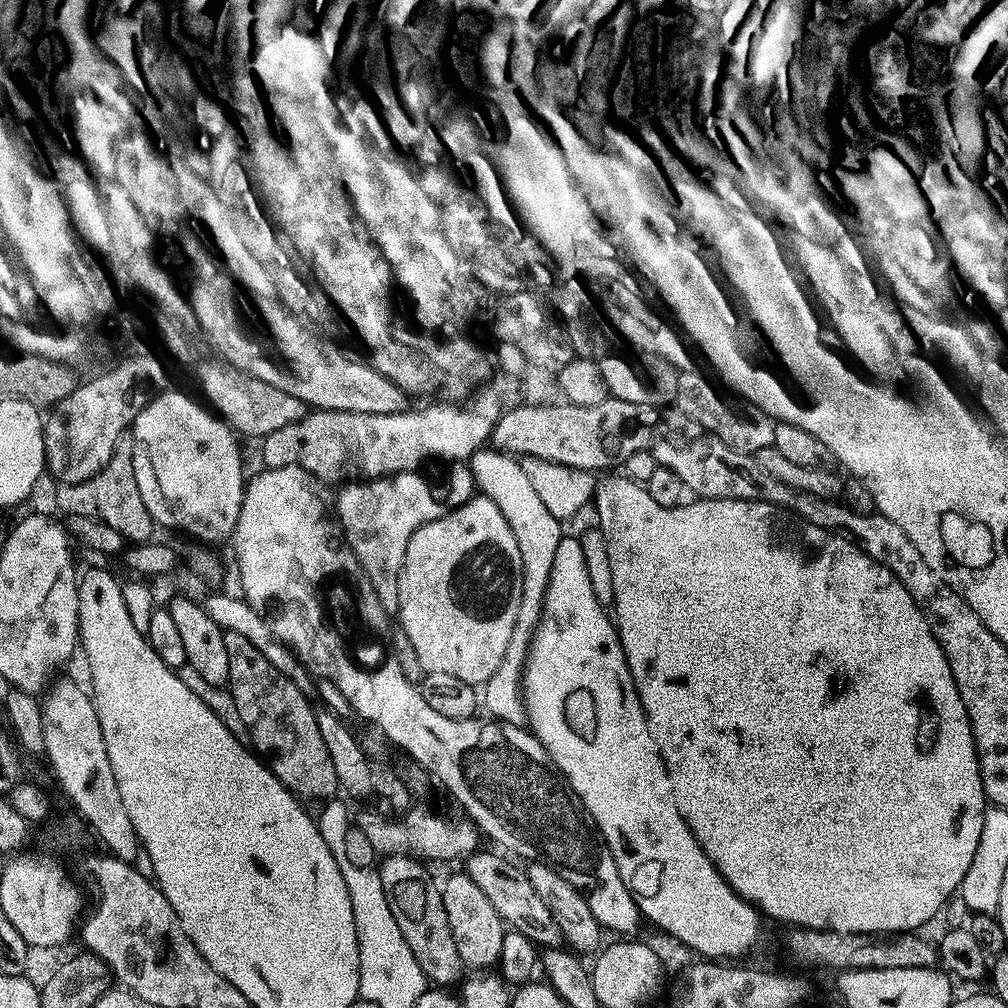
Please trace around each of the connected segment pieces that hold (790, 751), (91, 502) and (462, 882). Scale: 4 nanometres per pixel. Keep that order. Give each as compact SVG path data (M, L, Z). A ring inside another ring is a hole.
M612 474L612 475L609 475L609 476L608 476L608 477L607 477L607 478L604 478L604 479L601 479L601 480L600 480L600 481L599 481L599 484L598 484L598 487L597 487L597 490L596 490L596 495L595 495L595 499L594 499L594 509L595 509L595 508L596 508L596 516L597 516L597 518L598 518L598 519L600 519L600 524L598 524L598 528L599 528L599 531L601 531L601 532L603 532L603 534L604 534L604 541L605 541L605 542L606 542L606 546L607 546L607 547L608 547L608 553L609 553L609 554L610 554L610 569L611 569L611 571L612 571L612 572L613 572L613 573L614 573L614 582L613 582L613 584L614 584L614 596L613 596L613 598L614 598L614 623L615 623L615 625L616 625L616 631L617 631L617 632L619 632L619 633L620 633L620 641L621 641L621 642L622 642L622 646L623 646L623 647L624 647L624 653L625 653L625 654L626 654L626 658L627 658L627 659L628 659L628 665L629 665L629 666L630 666L630 670L631 670L631 671L632 671L632 677L633 677L633 678L634 678L634 682L635 682L635 683L636 683L636 689L637 689L637 690L638 690L638 694L639 694L639 695L640 695L640 701L641 701L641 702L642 702L642 706L643 706L643 707L644 707L644 713L645 713L645 714L646 714L646 718L647 718L647 719L648 719L648 725L649 725L649 726L650 726L650 734L654 734L654 742L655 742L655 743L656 743L656 745L657 745L657 746L658 746L658 750L659 750L659 751L660 751L660 753L661 753L661 754L662 754L662 758L663 758L663 759L664 759L664 765L665 765L665 766L666 766L666 770L667 770L667 771L668 771L668 773L669 773L669 774L670 774L670 778L671 778L671 779L672 779L672 785L673 785L673 786L674 786L674 794L675 794L675 795L676 795L676 801L677 801L677 802L678 802L678 806L679 806L679 807L680 807L680 813L681 813L681 814L682 814L682 818L686 818L686 822L687 822L687 823L688 823L688 825L689 825L689 826L690 826L690 830L691 830L691 831L692 831L692 832L693 832L693 833L694 833L694 834L695 834L695 836L696 836L696 837L697 837L697 838L698 838L698 842L699 842L699 843L700 843L700 845L701 845L701 846L702 846L702 850L703 850L703 851L704 851L704 853L705 853L705 854L706 854L706 855L707 855L707 856L709 856L709 858L711 858L711 859L712 859L712 861L713 861L713 862L714 862L714 866L715 866L715 867L716 867L716 869L717 869L717 870L718 870L718 871L719 871L719 872L720 872L720 873L721 873L721 874L722 874L722 875L723 875L723 876L724 876L724 881L725 881L725 882L726 882L726 883L727 883L727 884L729 884L729 886L730 886L730 887L732 887L732 889L733 889L733 890L735 890L735 892L736 892L736 893L737 893L737 894L739 894L739 896L740 896L740 897L741 897L741 898L742 898L742 899L744 899L744 900L746 900L746 901L748 901L748 903L750 903L750 904L752 904L752 905L753 905L753 906L755 906L755 907L756 907L756 908L758 908L758 909L760 909L760 911L761 911L761 913L763 913L763 915L764 915L764 916L765 916L765 917L767 917L767 919L768 919L768 920L769 920L769 921L771 921L771 920L770 920L770 919L772 919L772 920L781 920L781 922L782 922L782 923L784 923L784 924L792 924L792 925L788 925L788 926L795 926L795 927L796 927L796 928L807 928L807 929L810 929L810 928L813 928L813 929L814 929L814 930L818 930L818 931L819 931L819 932L845 932L845 933L846 933L846 934L874 934L874 933L875 933L875 932L916 932L916 931L917 931L917 930L920 930L920 927L922 927L922 926L923 926L923 924L928 924L928 923L930 923L930 922L931 922L931 920L932 920L932 919L934 919L934 918L935 918L935 916L936 916L936 915L938 915L938 914L939 914L939 912L940 912L940 911L942 911L942 910L943 910L943 908L944 908L944 903L946 903L946 902L947 902L947 900L948 900L948 899L950 899L950 898L951 898L951 896L953 896L953 897L955 897L955 896L956 896L956 895L957 895L957 893L959 893L959 891L960 891L960 887L961 887L961 886L962 886L962 882L963 882L963 881L964 881L964 879L965 879L965 878L966 878L966 874L967 874L967 872L968 872L968 871L969 871L969 870L970 870L970 865L972 865L972 864L973 864L973 863L974 863L974 854L978 854L978 842L982 842L982 826L983 826L983 825L984 825L984 816L985 816L985 814L987 814L987 812L988 812L988 809L989 809L989 807L990 807L990 805L989 805L989 802L988 802L988 798L987 798L987 796L985 796L985 794L984 794L984 779L983 779L983 778L982 778L982 770L981 770L981 769L980 769L980 755L979 755L979 754L978 754L978 750L977 750L977 749L976 749L976 735L974 735L974 733L972 733L972 723L971 723L971 722L970 722L970 718L969 718L969 717L968 717L968 711L967 711L967 710L966 710L966 702L962 702L962 694L958 694L958 686L957 686L957 685L956 685L956 679L955 679L955 678L954 678L954 674L953 674L953 673L952 673L952 671L951 671L951 670L950 670L950 662L949 662L949 661L948 661L948 659L947 659L947 658L946 658L946 654L945 654L945 653L944 653L944 651L943 651L943 650L942 650L942 646L941 646L941 645L940 645L940 644L939 644L939 642L938 642L938 641L937 641L937 640L936 640L936 639L935 639L935 638L934 638L934 634L933 634L933 633L932 633L932 626L931 626L931 623L930 623L930 620L929 620L929 617L927 617L927 616L925 616L925 614L924 614L924 612L923 612L923 611L922 611L922 610L921 610L921 609L920 609L920 607L918 607L918 606L917 606L917 605L916 605L916 603L915 603L915 602L914 602L914 598L910 598L910 594L909 594L909 593L908 593L908 591L907 591L907 590L906 590L906 586L902 586L902 582L898 582L898 578L894 578L894 574L893 574L893 573L892 573L892 572L891 572L891 571L890 571L890 570L886 570L886 569L885 569L885 568L884 568L884 567L882 567L882 565L880 565L880 564L879 564L879 563L878 563L878 562L874 562L874 561L873 561L873 560L872 560L872 559L871 559L871 558L870 558L870 557L868 557L868 556L867 556L867 554L866 554L866 553L865 553L865 552L863 552L863 551L862 551L862 550L861 550L861 549L860 549L860 548L859 548L859 546L858 546L858 545L856 545L856 544L851 544L851 543L850 543L850 542L846 542L846 538L838 538L838 537L837 537L837 536L835 536L835 535L834 535L834 534L830 534L830 533L829 533L829 532L827 532L827 531L826 531L826 530L822 530L822 529L821 529L821 528L819 528L819 527L818 527L818 526L814 526L814 525L813 525L813 524L811 524L811 523L810 523L810 522L806 522L806 521L805 521L805 520L802 520L802 519L800 519L800 517L799 517L799 516L797 516L797 515L795 515L795 514L793 514L793 513L791 513L791 512L789 512L789 511L787 511L787 510L785 510L785 509L783 509L783 508L775 508L775 506L774 506L774 505L772 505L772 504L763 504L763 503L762 503L762 502L746 502L746 501L745 501L745 500L701 500L701 499L697 499L697 500L696 500L696 501L695 501L695 502L692 502L692 503L696 503L696 504L689 504L689 502L684 502L684 503L682 503L682 504L680 504L680 506L679 506L679 507L676 507L676 508L674 508L674 509L666 509L666 508L665 508L665 507L663 507L663 506L658 506L658 504L657 504L657 503L656 503L656 502L654 502L654 499L652 499L652 498L651 498L651 496L650 496L650 494L649 494L649 493L648 493L648 490L647 490L647 487L645 487L645 485L643 485L643 484L637 484L637 483L636 483L636 482L635 482L635 481L633 481L633 480L631 480L631 479L629 479L629 478L628 478L628 476L626 476L626 475L624 475L624 474Z
M120 450L113 456L103 470L92 480L81 484L69 484L59 489L56 504L65 508L68 516L85 516L98 518L106 522L106 526L124 536L129 545L153 543L158 525L152 519L150 510L146 510L146 502L142 502L142 494L138 494L138 478L134 478L134 462L131 451Z
M459 872L459 874L450 877L448 882L445 885L443 884L442 891L443 905L446 908L447 918L450 921L450 930L453 931L454 942L457 943L458 954L461 955L465 967L474 972L486 972L497 967L507 931L504 921L486 897L486 894L464 872Z

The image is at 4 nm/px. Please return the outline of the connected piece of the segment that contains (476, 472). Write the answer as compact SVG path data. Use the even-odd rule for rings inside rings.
M483 448L469 460L469 471L475 487L485 499L488 499L502 511L503 517L510 523L518 538L518 546L522 553L523 590L521 609L518 610L517 625L514 626L513 637L510 638L509 649L502 660L494 678L485 685L484 706L494 720L523 727L527 723L527 708L524 705L523 676L528 664L532 639L536 635L537 626L543 616L546 590L549 586L550 574L553 573L554 561L558 547L564 539L563 523L548 510L537 491L535 491L521 463L493 448Z

